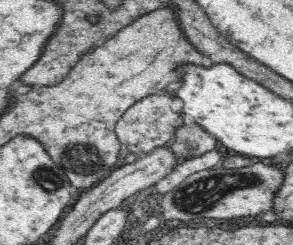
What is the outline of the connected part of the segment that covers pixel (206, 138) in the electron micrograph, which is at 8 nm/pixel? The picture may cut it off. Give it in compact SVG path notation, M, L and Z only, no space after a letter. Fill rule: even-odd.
M180 123L166 146L182 160L197 157L216 148L216 139L198 123Z

